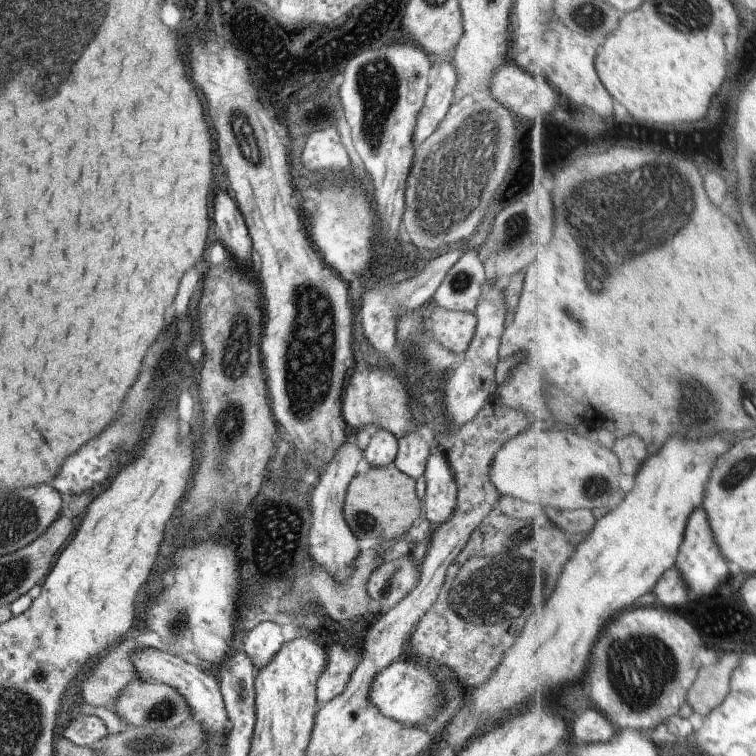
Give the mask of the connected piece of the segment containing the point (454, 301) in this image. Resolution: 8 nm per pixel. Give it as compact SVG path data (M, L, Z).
M462 248L460 257L433 291L432 298L437 306L448 311L467 312L476 308L485 284L483 265L476 254L473 249Z

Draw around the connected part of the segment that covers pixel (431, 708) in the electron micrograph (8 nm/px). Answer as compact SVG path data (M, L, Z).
M404 655L375 675L368 692L370 703L387 718L423 728L438 716L444 702L442 684L435 672L428 661L415 662Z

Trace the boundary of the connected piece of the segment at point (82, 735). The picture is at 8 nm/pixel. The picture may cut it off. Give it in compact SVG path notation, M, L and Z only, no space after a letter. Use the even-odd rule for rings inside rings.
M79 715L63 728L62 737L75 746L91 748L107 734L103 721L94 715Z

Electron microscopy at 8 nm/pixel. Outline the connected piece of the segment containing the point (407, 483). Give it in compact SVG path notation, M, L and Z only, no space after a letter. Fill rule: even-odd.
M389 463L384 467L370 467L361 477L351 477L344 494L342 515L358 540L377 538L391 541L401 537L408 528L420 521L422 501L415 495L415 480Z

